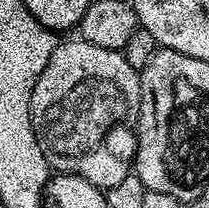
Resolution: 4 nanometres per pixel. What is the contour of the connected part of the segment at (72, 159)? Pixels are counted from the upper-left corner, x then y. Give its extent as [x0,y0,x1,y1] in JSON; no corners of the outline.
[31,40,139,191]

